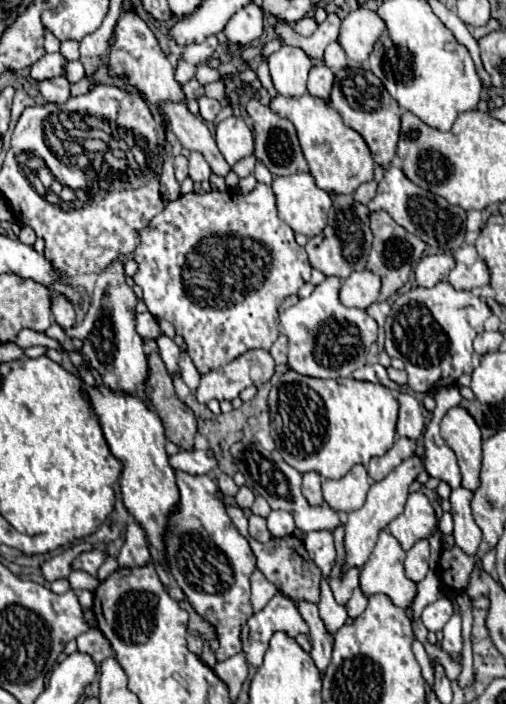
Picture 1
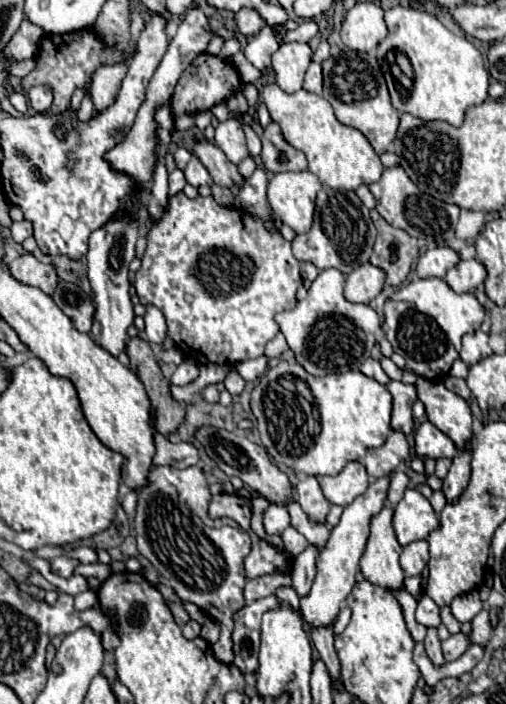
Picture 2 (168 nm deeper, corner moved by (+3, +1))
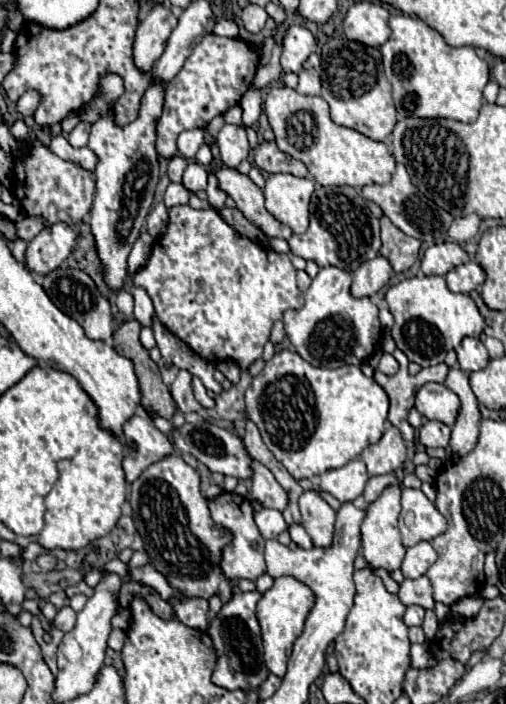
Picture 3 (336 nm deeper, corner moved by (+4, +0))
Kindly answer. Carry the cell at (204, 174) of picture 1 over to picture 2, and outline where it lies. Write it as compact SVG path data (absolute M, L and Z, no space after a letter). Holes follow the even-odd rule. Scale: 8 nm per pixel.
M193 157L189 163L187 163L187 167L185 167L185 177L187 177L187 183L189 185L193 185L193 187L201 187L201 185L213 185L213 179L211 179L211 175L209 175L209 171L203 167L203 163L197 159L197 157Z

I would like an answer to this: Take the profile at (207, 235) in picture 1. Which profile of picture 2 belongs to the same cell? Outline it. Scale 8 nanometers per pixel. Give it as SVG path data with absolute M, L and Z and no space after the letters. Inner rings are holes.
M183 193L169 199L169 207L159 223L147 235L147 251L143 265L135 273L135 289L143 305L157 305L167 319L167 335L195 363L231 365L263 355L267 341L279 333L275 313L297 305L297 287L301 283L301 263L293 257L291 243L279 231L269 233L263 221L239 213L231 207L221 207L215 199L189 199Z

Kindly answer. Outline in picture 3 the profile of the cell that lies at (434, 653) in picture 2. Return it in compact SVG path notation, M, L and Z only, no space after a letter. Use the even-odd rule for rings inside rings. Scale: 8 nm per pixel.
M426 610L426 618L424 618L424 634L426 634L426 644L436 636L436 630L438 630L438 620L436 620L436 614L432 610Z

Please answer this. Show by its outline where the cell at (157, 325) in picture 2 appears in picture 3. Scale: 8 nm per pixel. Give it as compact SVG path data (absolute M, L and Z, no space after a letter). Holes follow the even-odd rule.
M132 288L130 294L134 296L134 318L142 326L152 326L152 318L156 316L156 310L154 310L152 300L146 294L146 290L144 288Z

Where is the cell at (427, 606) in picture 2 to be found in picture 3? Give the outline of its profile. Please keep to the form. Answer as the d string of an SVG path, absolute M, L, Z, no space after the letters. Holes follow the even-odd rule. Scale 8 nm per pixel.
M408 606L406 614L404 614L404 624L406 626L420 626L424 620L424 608L422 606Z

